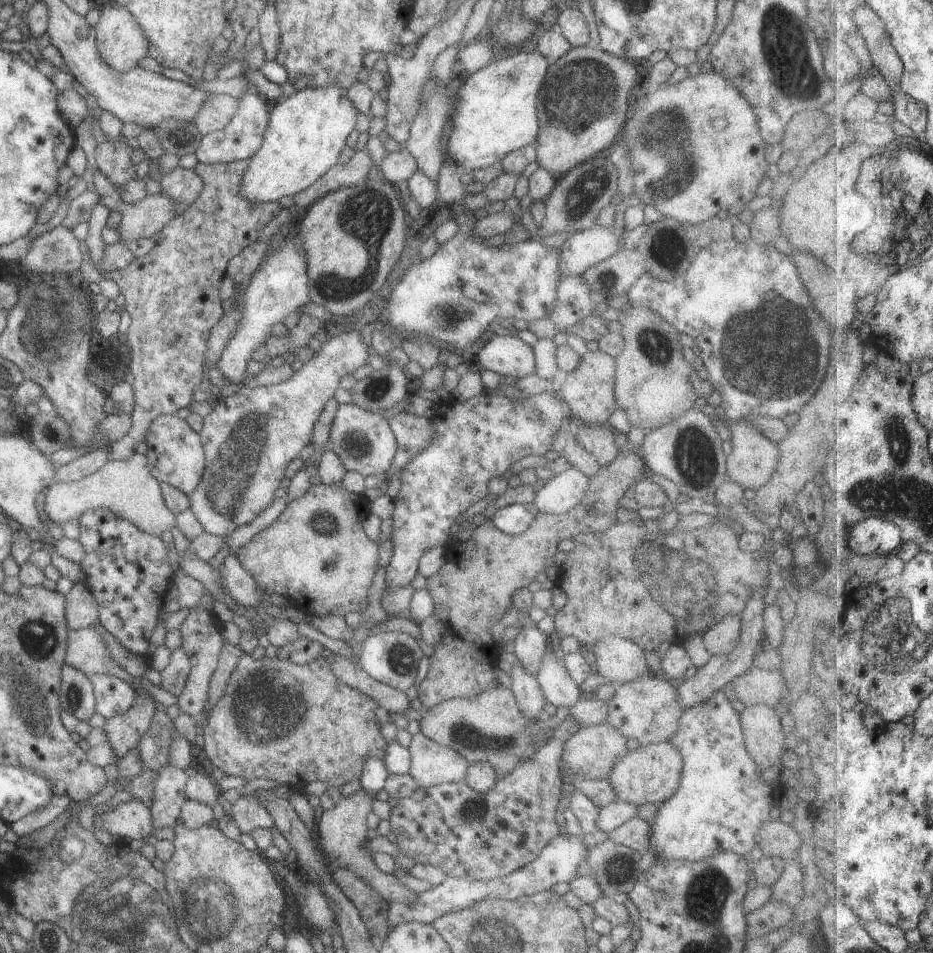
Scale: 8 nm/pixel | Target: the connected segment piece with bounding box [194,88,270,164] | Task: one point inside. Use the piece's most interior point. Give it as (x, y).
(238, 140)

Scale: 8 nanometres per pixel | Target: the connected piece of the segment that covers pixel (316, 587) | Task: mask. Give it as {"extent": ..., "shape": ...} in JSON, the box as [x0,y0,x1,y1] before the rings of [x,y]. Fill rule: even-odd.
{"extent":[234,483,378,617],"shape":[[[339,483],[310,485],[305,493],[287,506],[270,526],[255,534],[234,555],[240,566],[255,580],[257,590],[264,595],[277,594],[299,602],[305,600],[303,612],[314,617],[348,613],[365,613],[367,596],[374,589],[372,578],[378,568],[378,543],[369,540],[362,530],[361,522],[368,516],[368,504],[363,493],[347,492]]]}

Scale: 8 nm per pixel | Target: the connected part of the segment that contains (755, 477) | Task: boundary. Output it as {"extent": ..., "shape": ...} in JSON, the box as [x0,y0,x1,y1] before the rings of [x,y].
{"extent":[725,421,778,494],"shape":[[[733,421],[727,423],[727,427],[730,430],[729,434],[731,434],[731,438],[729,438],[731,441],[731,452],[725,458],[725,479],[739,484],[748,494],[751,494],[757,488],[766,484],[776,470],[778,462],[777,444],[757,432],[751,424]]]}

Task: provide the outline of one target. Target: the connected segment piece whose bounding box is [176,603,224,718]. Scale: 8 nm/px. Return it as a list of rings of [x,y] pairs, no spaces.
[[[202,603],[188,610],[189,614],[185,616],[183,622],[178,627],[179,635],[181,636],[181,647],[187,654],[190,665],[189,673],[187,674],[185,686],[181,693],[176,697],[176,706],[179,708],[179,713],[187,714],[191,717],[196,717],[202,713],[207,702],[208,683],[212,676],[213,670],[217,667],[218,655],[223,646],[223,640],[215,624],[213,618],[208,612],[208,607],[204,607]]]

